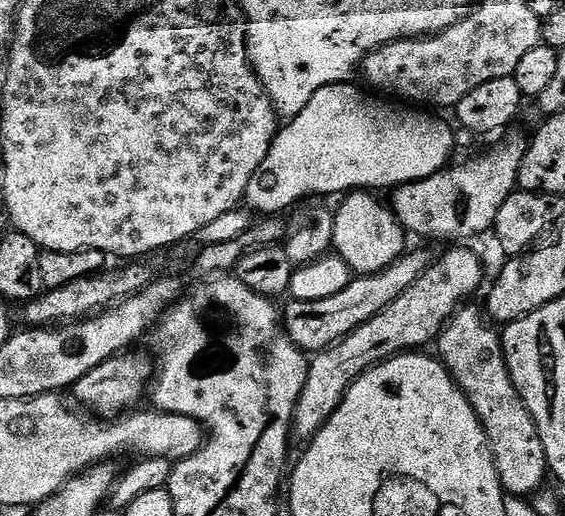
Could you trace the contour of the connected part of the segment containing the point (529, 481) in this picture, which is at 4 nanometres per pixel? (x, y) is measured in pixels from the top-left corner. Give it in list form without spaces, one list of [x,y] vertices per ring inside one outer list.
[[[474,304],[463,305],[442,327],[442,332],[436,339],[436,347],[438,346],[436,354],[452,376],[452,380],[458,385],[458,389],[468,400],[468,404],[472,404],[476,416],[482,421],[503,491],[515,498],[529,499],[543,489],[542,481],[548,478],[544,444],[540,444],[540,432],[536,432],[536,424],[510,379],[499,331],[493,330],[495,327],[488,321],[481,305],[470,305]]]

